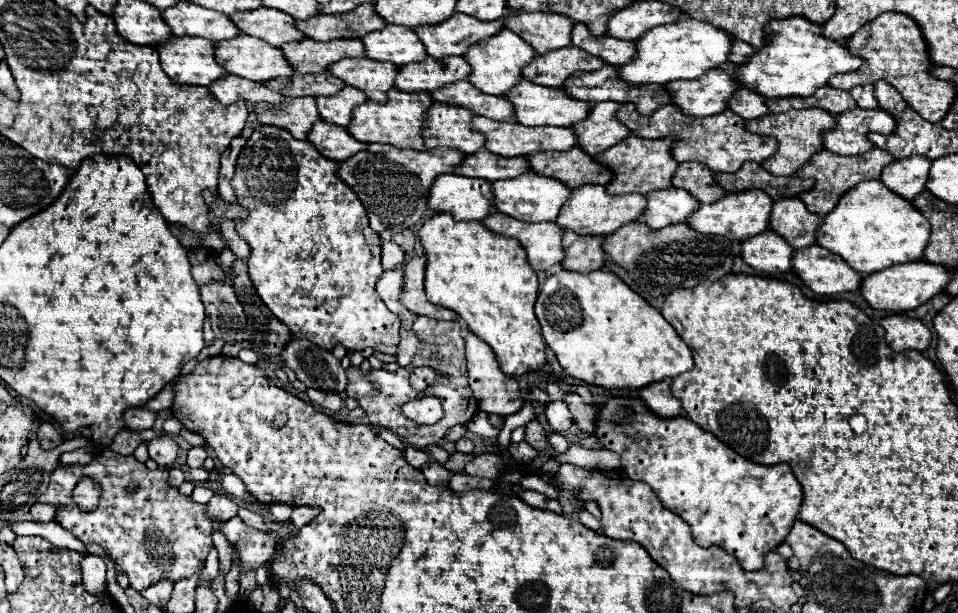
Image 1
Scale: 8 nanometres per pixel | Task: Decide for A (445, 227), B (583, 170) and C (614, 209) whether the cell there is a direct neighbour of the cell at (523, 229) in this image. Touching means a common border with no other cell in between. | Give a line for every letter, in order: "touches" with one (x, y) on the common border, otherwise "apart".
A: touches (513, 239)
B: apart
C: touches (559, 226)

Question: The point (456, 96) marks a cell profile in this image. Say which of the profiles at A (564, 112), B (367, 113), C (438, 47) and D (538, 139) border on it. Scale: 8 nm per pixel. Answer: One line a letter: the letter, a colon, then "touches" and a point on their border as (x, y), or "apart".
A: touches (512, 106)
B: touches (430, 96)
C: apart
D: touches (493, 119)

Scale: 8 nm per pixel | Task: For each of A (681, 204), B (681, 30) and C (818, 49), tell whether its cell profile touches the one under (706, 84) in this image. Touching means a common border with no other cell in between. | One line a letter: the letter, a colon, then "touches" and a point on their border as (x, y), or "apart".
A: apart
B: touches (691, 79)
C: touches (733, 92)

